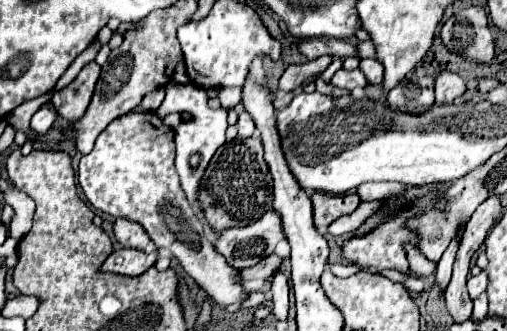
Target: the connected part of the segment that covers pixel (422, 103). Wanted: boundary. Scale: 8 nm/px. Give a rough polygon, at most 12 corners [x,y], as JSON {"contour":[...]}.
{"contour":[[412,76],[388,92],[398,110],[424,112],[434,104],[434,78]]}

